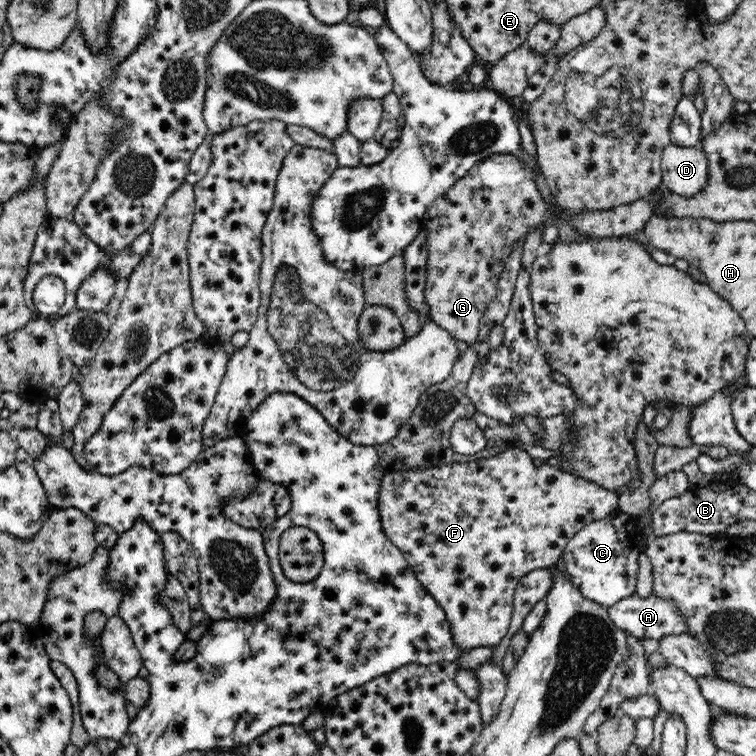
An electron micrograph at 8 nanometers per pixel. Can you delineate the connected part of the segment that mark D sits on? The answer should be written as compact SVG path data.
M670 144L662 152L661 163L662 184L682 198L704 192L710 182L708 157L699 146L684 148Z

